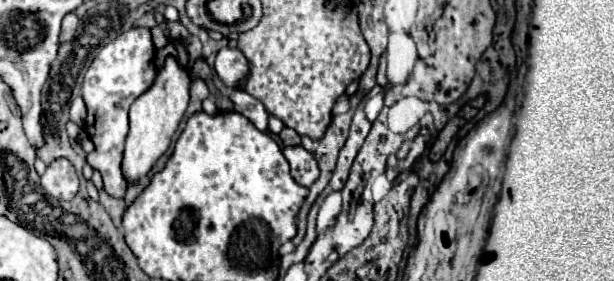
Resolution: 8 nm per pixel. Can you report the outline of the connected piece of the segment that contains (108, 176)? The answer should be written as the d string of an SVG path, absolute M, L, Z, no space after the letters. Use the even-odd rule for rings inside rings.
M148 28L126 30L100 50L100 54L86 70L82 82L82 98L88 108L84 128L88 136L94 138L94 150L88 154L86 162L102 174L104 190L112 198L124 198L128 188L128 180L122 174L124 138L128 134L128 108L154 82L156 76L154 52L156 48L152 44Z

